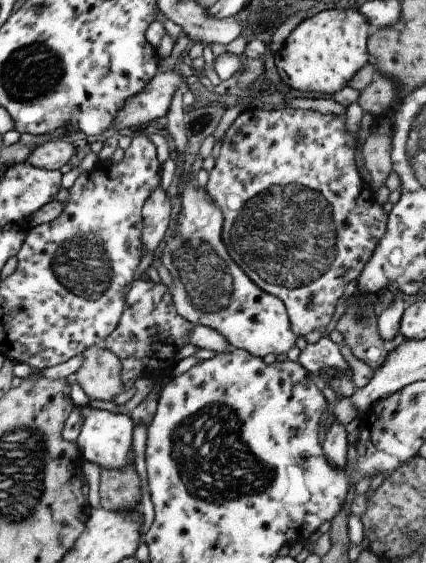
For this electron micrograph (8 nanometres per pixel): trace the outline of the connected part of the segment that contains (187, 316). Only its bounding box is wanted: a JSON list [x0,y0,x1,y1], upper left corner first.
[158,174,298,358]

